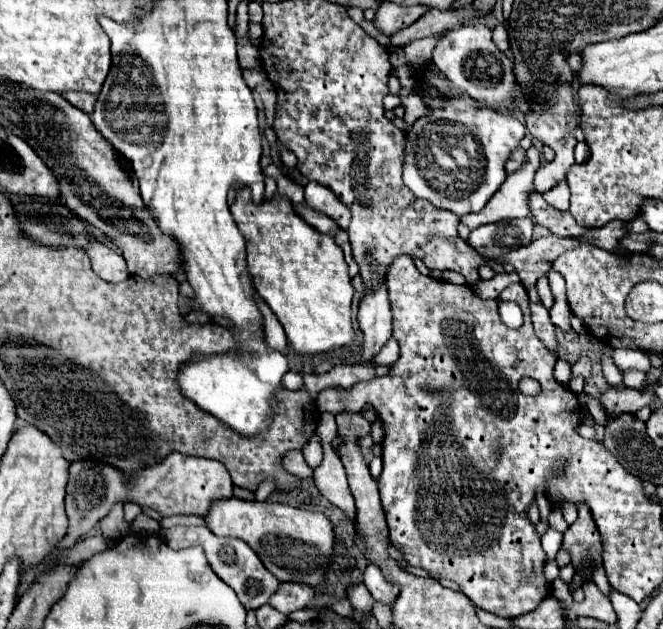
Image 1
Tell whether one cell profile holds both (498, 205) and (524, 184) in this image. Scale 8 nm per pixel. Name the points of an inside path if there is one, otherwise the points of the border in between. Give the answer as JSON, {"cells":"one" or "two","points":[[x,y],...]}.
{"cells":"one","points":[[510,194]]}

